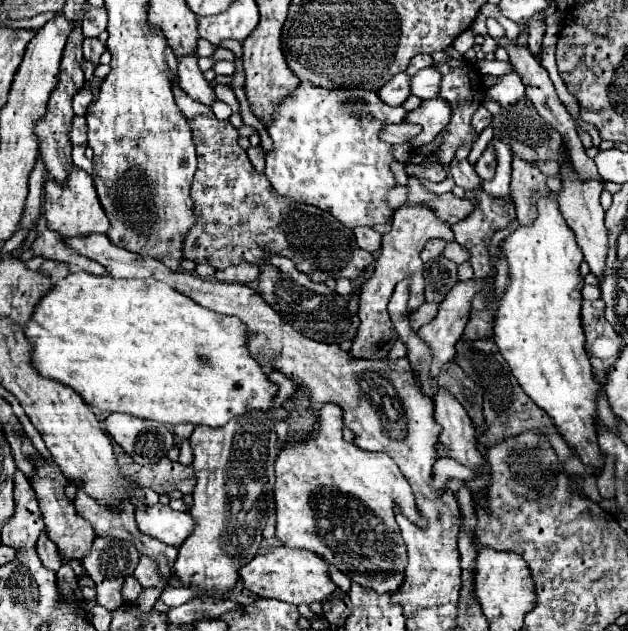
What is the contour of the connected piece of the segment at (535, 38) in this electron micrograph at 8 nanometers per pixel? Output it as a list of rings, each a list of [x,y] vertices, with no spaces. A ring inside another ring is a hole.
[[[532,17],[528,21],[528,25],[530,25],[530,41],[528,41],[530,51],[538,53],[540,45],[542,45],[542,35],[544,35],[544,27],[546,25],[544,25],[544,21],[538,21],[538,17]]]

